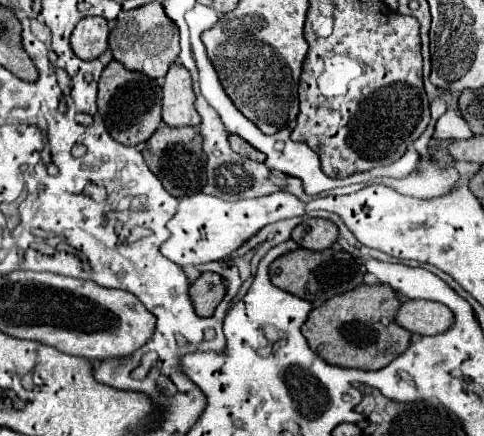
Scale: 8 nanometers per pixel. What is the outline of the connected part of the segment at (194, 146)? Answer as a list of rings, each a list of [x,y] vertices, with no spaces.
[[[160,127],[144,145],[142,155],[150,171],[164,183],[174,197],[192,195],[206,185],[206,153],[202,149],[202,135],[194,127]]]

